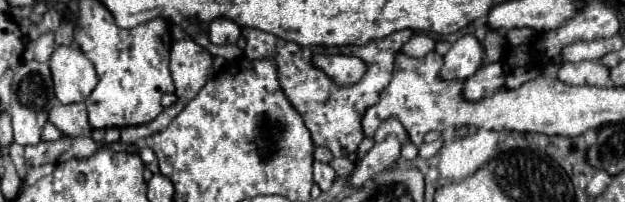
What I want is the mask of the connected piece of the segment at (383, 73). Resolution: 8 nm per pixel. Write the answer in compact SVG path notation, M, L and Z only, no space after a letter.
M249 27L245 29L243 35L247 39L245 55L249 59L269 57L269 59L277 61L281 87L283 87L285 95L289 97L289 101L293 103L293 107L303 115L303 121L305 121L307 129L311 131L313 143L315 145L327 145L335 157L343 155L343 153L355 153L357 145L363 139L363 133L361 133L363 111L365 111L365 107L371 107L373 103L377 103L381 91L391 81L395 51L383 49L385 39L383 41L371 41L367 45L349 45L347 49L341 49L347 55L359 57L367 65L367 69L365 69L365 75L359 83L351 83L351 85L343 85L343 87L337 87L337 85L329 87L327 77L311 65L311 49L309 47L301 47L293 41L275 37L271 33L265 33L259 29L249 29Z

